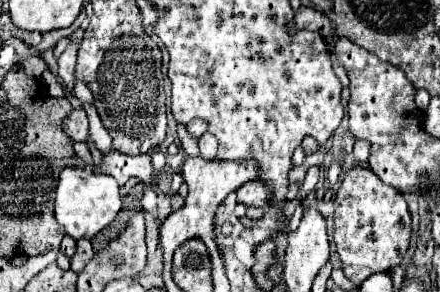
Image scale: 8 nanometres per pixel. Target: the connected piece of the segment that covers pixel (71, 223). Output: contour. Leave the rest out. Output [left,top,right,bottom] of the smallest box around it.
[56,168,122,240]

